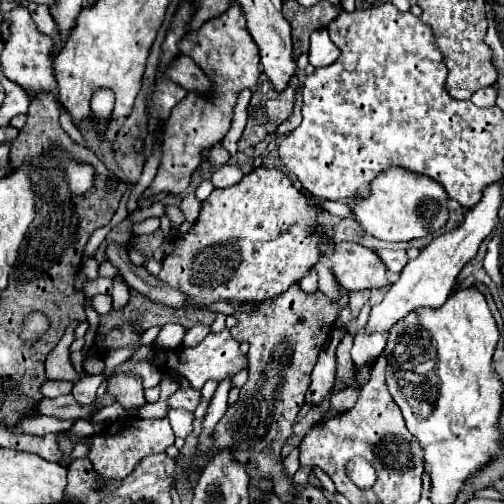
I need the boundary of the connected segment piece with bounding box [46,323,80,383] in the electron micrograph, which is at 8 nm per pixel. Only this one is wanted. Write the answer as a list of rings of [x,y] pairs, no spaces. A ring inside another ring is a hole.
[[[70,323],[68,325],[66,335],[60,339],[60,343],[48,355],[48,359],[46,359],[46,377],[48,379],[70,379],[72,383],[76,383],[80,379],[80,373],[70,363],[70,353],[68,353],[68,347],[74,341],[76,325],[78,323]]]

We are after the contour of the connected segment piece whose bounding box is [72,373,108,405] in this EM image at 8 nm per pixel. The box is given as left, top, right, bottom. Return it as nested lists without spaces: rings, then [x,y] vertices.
[[[106,373],[82,377],[82,379],[74,385],[74,389],[72,389],[74,399],[76,399],[80,405],[90,405],[90,403],[94,403],[94,399],[96,399],[96,389],[102,385],[102,381],[104,381],[106,377],[108,377]]]

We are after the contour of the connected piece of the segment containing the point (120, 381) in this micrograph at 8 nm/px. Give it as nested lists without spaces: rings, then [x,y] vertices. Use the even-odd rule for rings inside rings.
[[[116,373],[108,377],[108,389],[106,389],[116,403],[122,407],[141,407],[146,403],[142,379],[130,373]]]

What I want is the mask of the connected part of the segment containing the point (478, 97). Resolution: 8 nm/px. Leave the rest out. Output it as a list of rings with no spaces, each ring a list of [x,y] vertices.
[[[482,87],[480,91],[476,91],[476,93],[470,97],[470,101],[472,101],[474,105],[478,105],[478,107],[490,107],[490,105],[494,105],[494,101],[496,101],[496,91],[494,91],[492,87]]]

